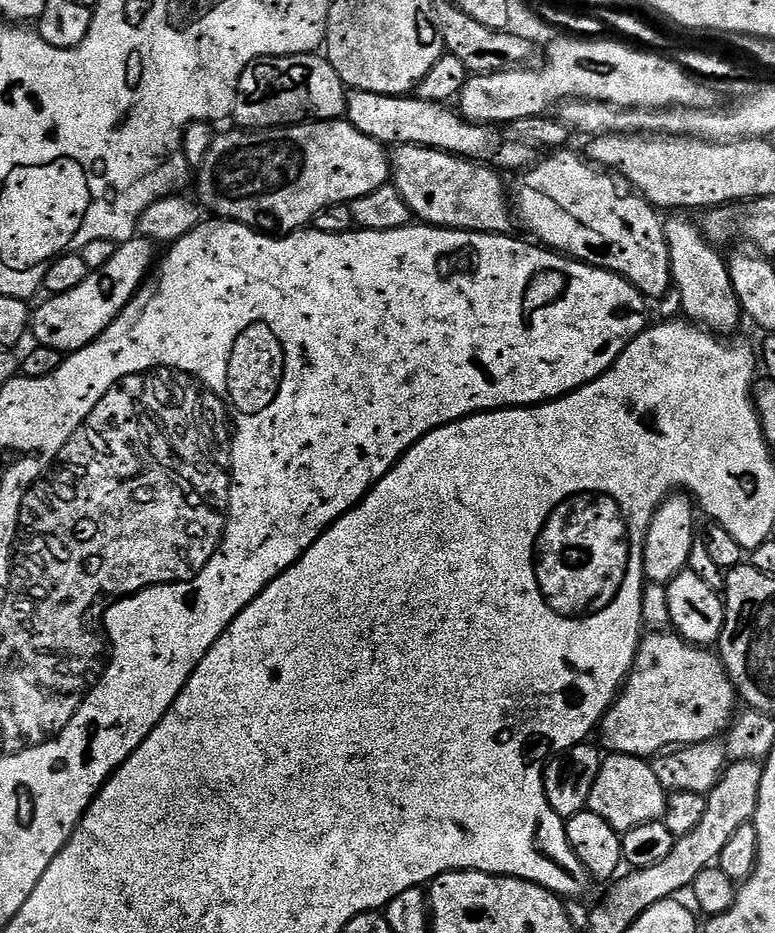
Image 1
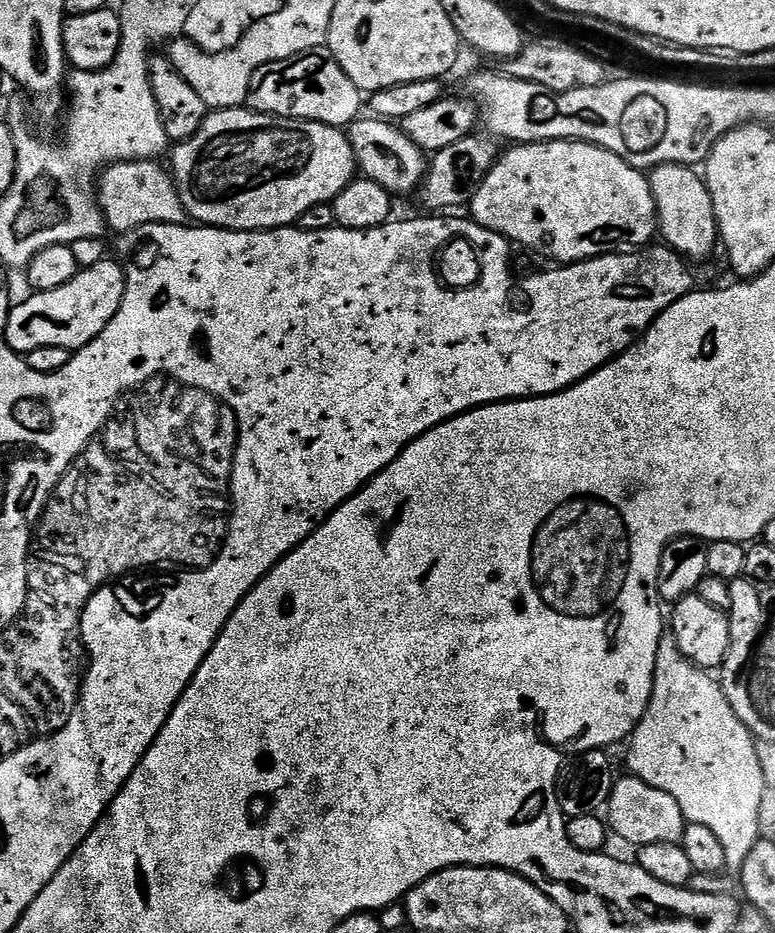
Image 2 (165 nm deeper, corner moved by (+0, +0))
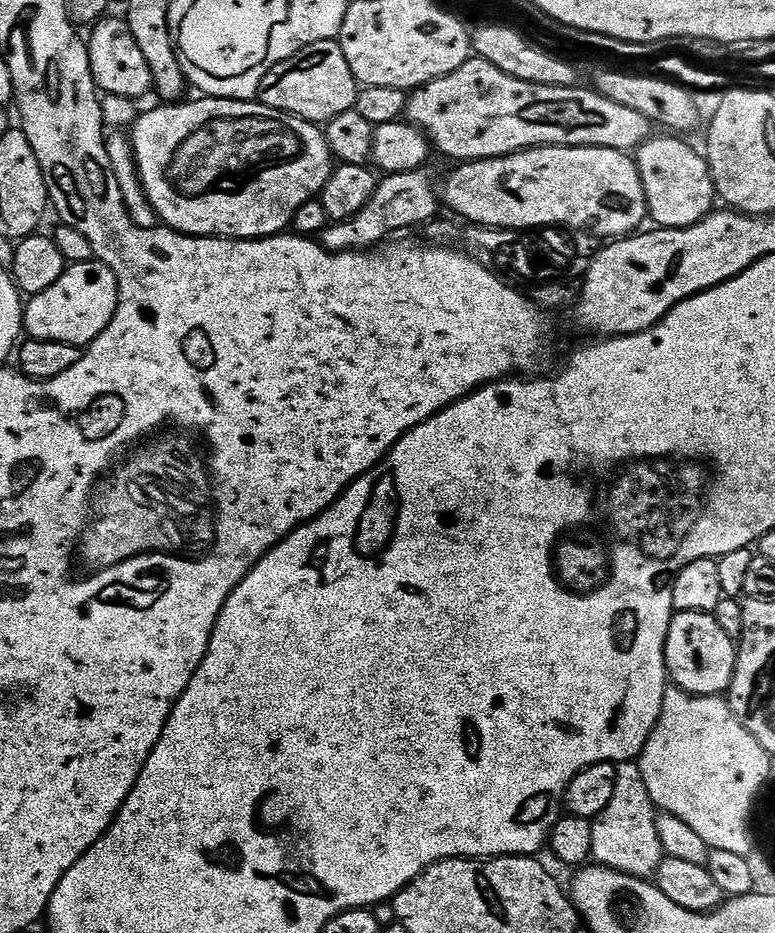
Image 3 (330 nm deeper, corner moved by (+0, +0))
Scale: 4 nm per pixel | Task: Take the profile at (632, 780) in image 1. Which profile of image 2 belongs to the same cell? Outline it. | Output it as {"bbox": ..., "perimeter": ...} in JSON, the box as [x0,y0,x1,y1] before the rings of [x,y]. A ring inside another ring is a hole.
{"bbox":[606,774,686,844],"perimeter":[[[624,774],[617,779],[606,805],[607,812],[606,820],[611,831],[615,835],[617,832],[628,844],[680,844],[684,839],[686,821],[682,814],[682,806],[678,806],[678,802],[674,802],[674,798],[666,794],[666,790],[654,790],[654,786],[642,782],[634,775]]]}

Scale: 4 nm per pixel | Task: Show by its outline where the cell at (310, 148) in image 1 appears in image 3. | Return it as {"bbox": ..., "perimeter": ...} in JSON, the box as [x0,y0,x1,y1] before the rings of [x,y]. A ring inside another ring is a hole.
{"bbox":[130,98,334,240],"perimeter":[[[215,98],[196,99],[200,100],[168,102],[160,106],[164,108],[152,108],[149,112],[141,111],[137,115],[136,123],[130,128],[136,172],[140,177],[141,186],[156,212],[159,223],[173,228],[176,232],[181,232],[184,236],[222,236],[225,240],[260,240],[264,236],[281,235],[291,225],[298,206],[317,199],[323,192],[328,179],[332,177],[334,157],[323,131],[308,120],[292,116],[289,112],[279,112],[259,102]]]}

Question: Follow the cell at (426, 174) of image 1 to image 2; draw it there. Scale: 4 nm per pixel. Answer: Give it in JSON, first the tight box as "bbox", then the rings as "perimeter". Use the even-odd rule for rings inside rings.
{"bbox":[346,118,429,197],"perimeter":[[[357,118],[348,125],[346,135],[354,150],[357,169],[363,179],[378,182],[393,197],[408,196],[424,183],[429,157],[404,133],[399,123],[379,118]]]}

